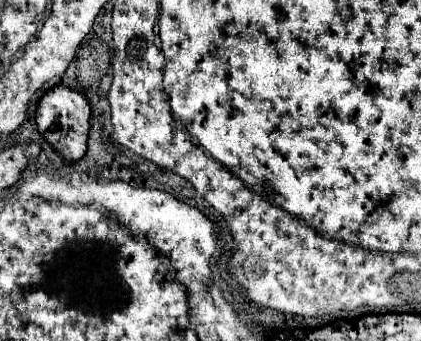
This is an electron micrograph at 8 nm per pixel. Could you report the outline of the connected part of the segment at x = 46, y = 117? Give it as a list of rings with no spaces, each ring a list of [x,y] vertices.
[[[56,85],[38,103],[36,109],[38,131],[50,145],[56,147],[56,151],[64,155],[66,161],[78,161],[86,153],[86,143],[90,133],[90,111],[92,111],[90,103],[82,93],[68,89],[64,85]]]

